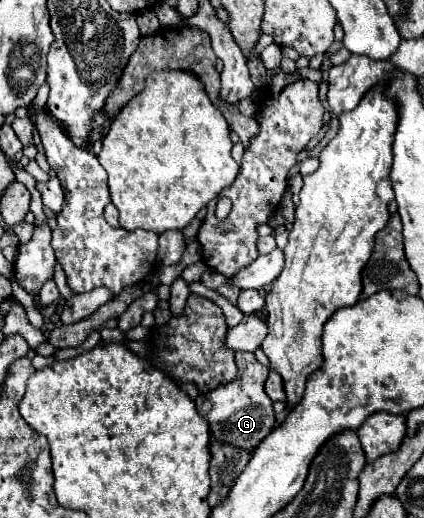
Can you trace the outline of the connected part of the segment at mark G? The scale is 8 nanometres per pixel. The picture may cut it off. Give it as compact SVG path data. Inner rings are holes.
M237 352L235 364L237 364L235 380L221 388L215 388L213 392L209 392L209 396L203 396L203 404L199 406L199 410L209 420L211 432L217 436L217 440L229 442L237 448L253 450L275 428L273 402L265 394L265 380L269 368L261 366L253 352Z

